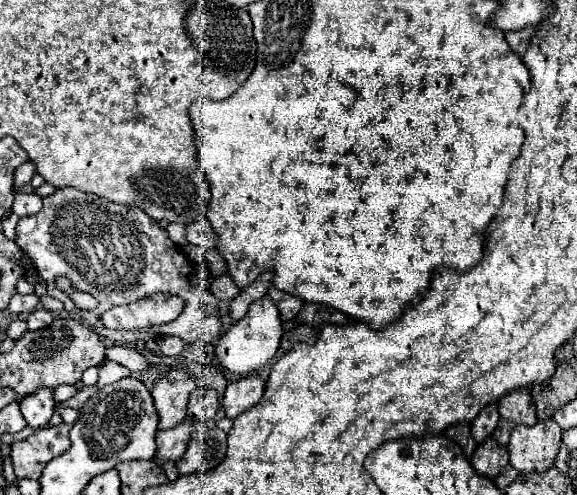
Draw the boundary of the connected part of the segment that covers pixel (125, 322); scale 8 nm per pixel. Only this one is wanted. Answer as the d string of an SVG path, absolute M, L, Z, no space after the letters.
M155 294L131 302L127 306L111 308L103 322L107 328L115 330L137 330L155 324L165 324L175 320L183 310L183 300L171 294Z

